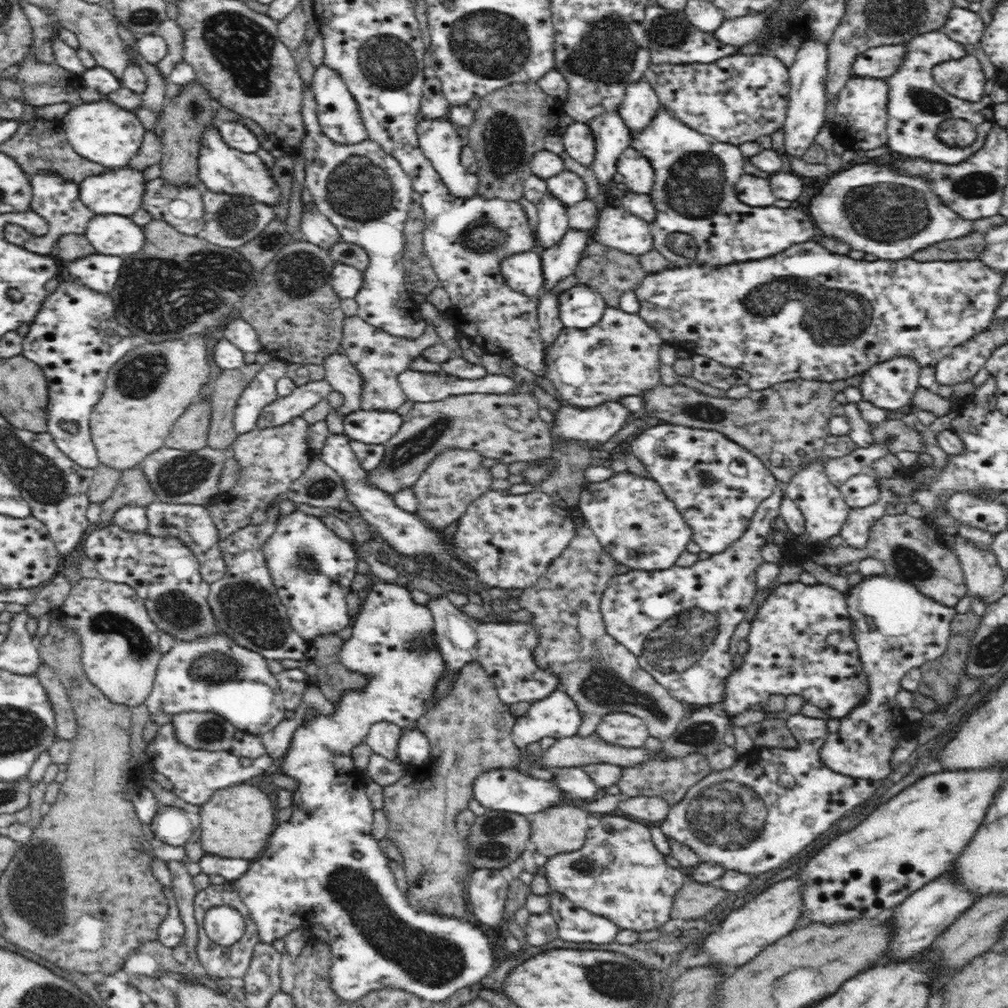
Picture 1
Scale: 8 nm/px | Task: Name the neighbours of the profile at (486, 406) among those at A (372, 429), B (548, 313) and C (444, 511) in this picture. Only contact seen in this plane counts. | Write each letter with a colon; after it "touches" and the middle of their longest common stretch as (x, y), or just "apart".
A: touches (396, 432)
B: apart
C: touches (442, 452)

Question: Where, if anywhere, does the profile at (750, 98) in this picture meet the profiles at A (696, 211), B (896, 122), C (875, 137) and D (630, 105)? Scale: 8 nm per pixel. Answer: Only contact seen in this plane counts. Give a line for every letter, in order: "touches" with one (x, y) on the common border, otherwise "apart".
A: touches (695, 129)
B: apart
C: apart
D: touches (652, 88)

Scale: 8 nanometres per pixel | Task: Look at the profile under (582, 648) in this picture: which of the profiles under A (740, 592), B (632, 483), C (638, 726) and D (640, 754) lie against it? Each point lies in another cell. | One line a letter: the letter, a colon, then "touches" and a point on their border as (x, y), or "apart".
A: touches (628, 650)
B: touches (600, 543)
C: touches (625, 712)
D: touches (583, 736)

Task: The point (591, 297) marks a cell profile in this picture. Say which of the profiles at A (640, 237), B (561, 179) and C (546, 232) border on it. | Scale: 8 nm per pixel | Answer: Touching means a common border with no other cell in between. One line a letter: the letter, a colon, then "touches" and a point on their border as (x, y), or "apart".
A: apart
B: apart
C: apart

